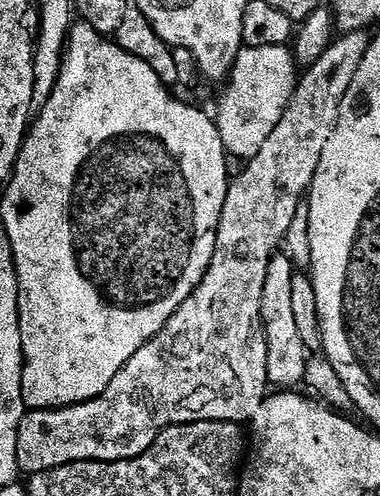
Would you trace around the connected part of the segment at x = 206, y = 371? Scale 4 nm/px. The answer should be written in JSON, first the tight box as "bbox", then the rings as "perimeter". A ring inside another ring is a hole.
{"bbox":[17,33,361,476],"perimeter":[[[357,33],[338,38],[329,44],[319,61],[304,68],[279,125],[275,125],[271,137],[263,141],[259,153],[248,159],[239,174],[232,176],[227,201],[223,201],[223,213],[219,217],[211,265],[203,281],[199,281],[191,297],[179,305],[164,329],[147,341],[147,345],[143,345],[143,349],[139,349],[139,353],[135,353],[119,373],[115,373],[115,381],[111,381],[99,397],[70,407],[25,414],[17,438],[18,472],[30,476],[68,463],[114,463],[134,459],[146,451],[162,431],[175,423],[223,421],[245,425],[253,420],[255,413],[259,413],[259,405],[263,405],[267,397],[265,387],[270,386],[267,341],[259,326],[267,265],[271,265],[274,255],[282,250],[287,229],[291,229],[291,221],[295,221],[295,209],[299,209],[313,184],[319,157],[323,157],[323,148],[339,121],[339,105],[343,105],[343,97],[347,97],[347,89],[351,89],[351,81],[355,81],[361,63],[361,39]]]}

